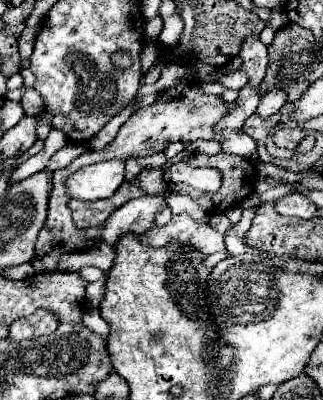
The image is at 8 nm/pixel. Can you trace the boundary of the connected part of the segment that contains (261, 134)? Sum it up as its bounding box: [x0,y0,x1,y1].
[242,114,280,162]

